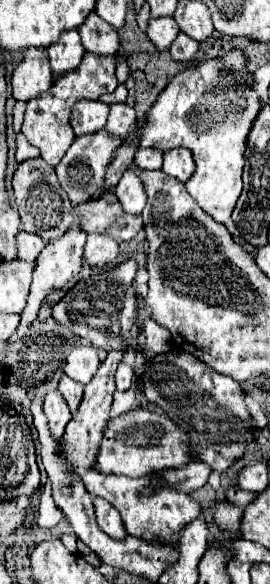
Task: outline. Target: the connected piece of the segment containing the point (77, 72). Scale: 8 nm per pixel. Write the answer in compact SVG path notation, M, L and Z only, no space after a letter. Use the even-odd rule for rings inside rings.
M86 52L78 68L74 68L72 72L66 72L66 76L60 76L48 92L28 102L26 118L22 124L22 134L42 152L42 158L48 164L56 166L66 154L66 148L70 148L70 144L74 142L74 132L71 126L71 110L74 100L78 98L98 100L102 94L112 92L118 86L118 80L114 76L114 66L116 64L112 56L100 56L100 54Z

